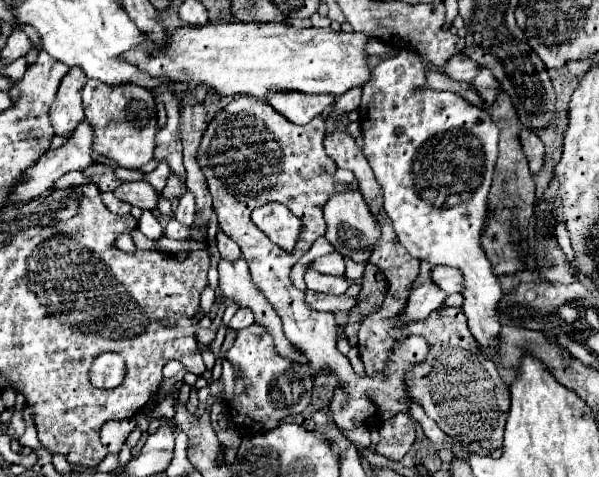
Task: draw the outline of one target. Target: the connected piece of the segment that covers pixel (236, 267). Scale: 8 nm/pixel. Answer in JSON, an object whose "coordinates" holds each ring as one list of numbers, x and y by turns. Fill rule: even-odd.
{"coordinates":[[238,258,236,262,222,260,218,264,218,274,220,274,222,294,228,300,238,302,240,306,252,308,256,324,266,326,268,332,274,336,278,352,282,352,282,356,290,356,290,360,300,360,302,362,302,354,286,340,286,336,282,332,280,316,274,312,272,304,262,296,258,286,252,282,246,260,244,258]]}

